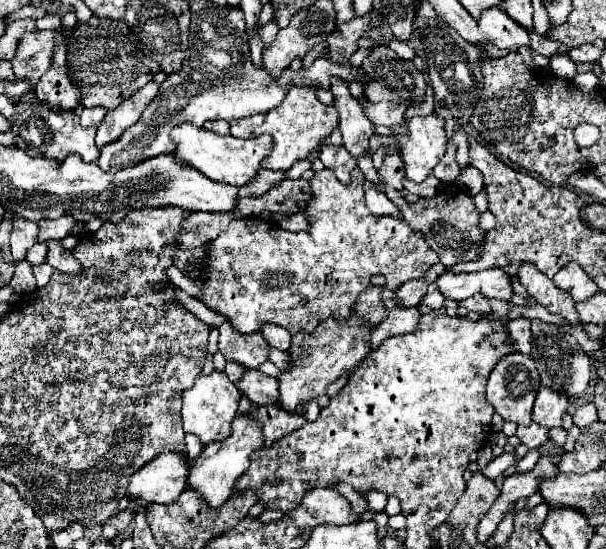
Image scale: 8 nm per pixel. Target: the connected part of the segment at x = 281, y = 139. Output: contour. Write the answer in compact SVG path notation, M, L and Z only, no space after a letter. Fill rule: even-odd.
M291 87L285 101L279 107L267 111L265 115L267 115L265 123L259 125L253 133L255 135L261 135L261 133L273 135L275 147L271 155L265 157L261 163L265 169L273 169L273 171L287 171L293 167L295 161L307 159L315 149L319 149L321 141L329 137L339 125L339 113L335 105L323 105L317 99L315 87Z

